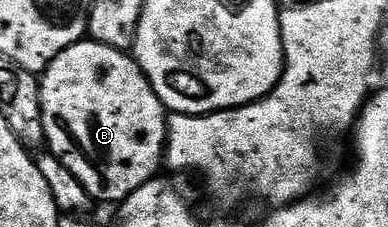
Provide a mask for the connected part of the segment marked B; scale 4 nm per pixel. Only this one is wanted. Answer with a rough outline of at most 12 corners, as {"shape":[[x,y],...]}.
{"shape":[[82,41],[39,82],[48,154],[98,204],[160,172],[169,115]]}

